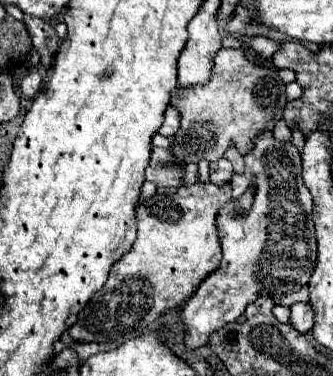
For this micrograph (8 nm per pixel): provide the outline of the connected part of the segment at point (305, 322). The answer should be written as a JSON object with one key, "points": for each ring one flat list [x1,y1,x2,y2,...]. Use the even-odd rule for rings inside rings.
{"points":[[295,303,291,307,291,321,289,321,301,335,307,335,313,325,313,309,309,303]]}

